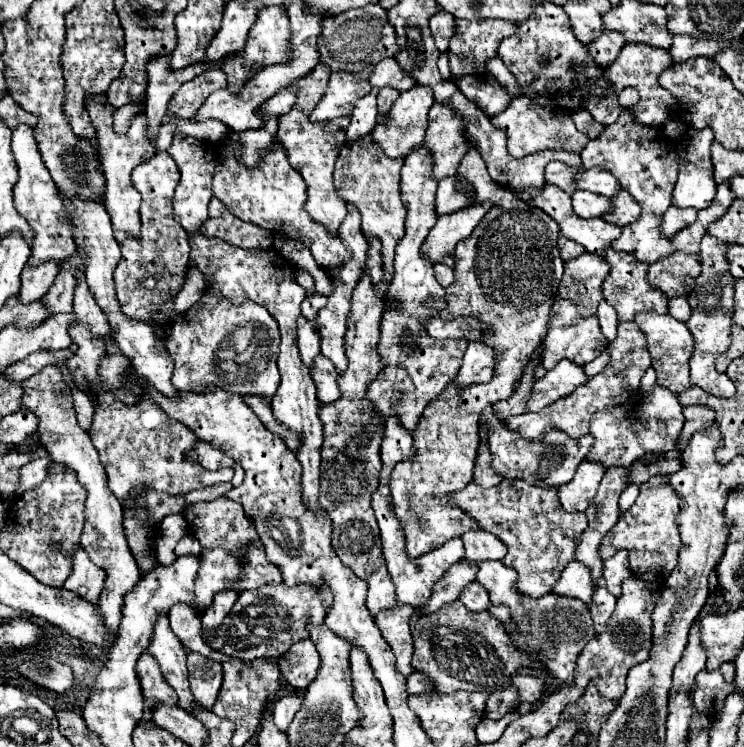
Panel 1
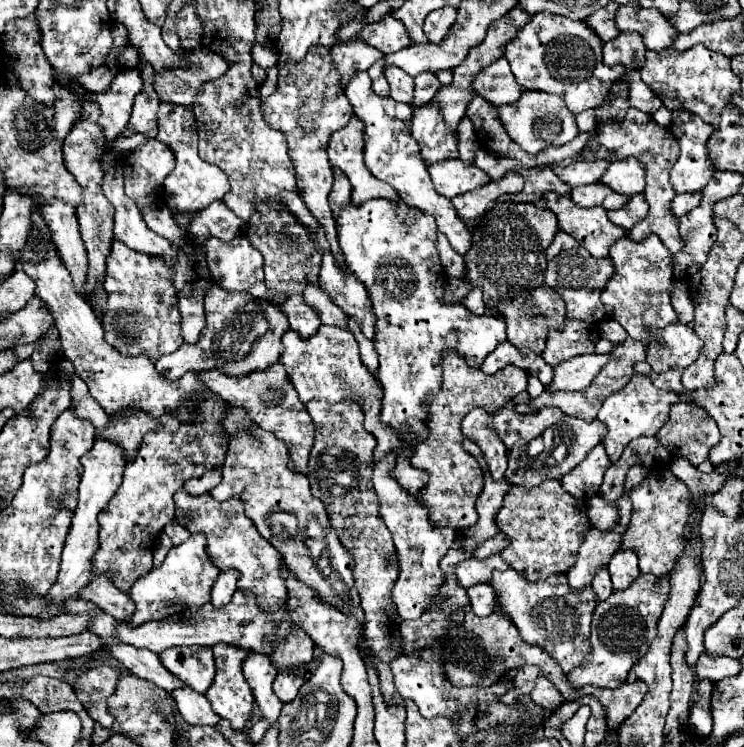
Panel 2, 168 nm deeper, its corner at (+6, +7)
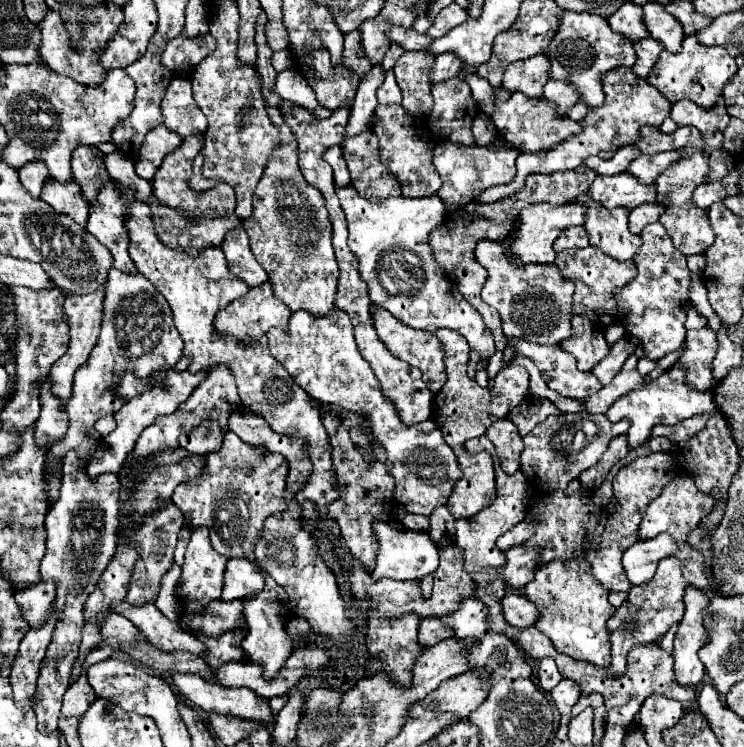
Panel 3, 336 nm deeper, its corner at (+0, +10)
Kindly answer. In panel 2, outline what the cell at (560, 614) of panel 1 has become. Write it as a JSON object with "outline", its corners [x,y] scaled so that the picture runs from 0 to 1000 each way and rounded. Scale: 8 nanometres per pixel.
{"outline":[[[691,762],[664,764],[659,775],[661,788],[667,791],[672,815],[685,826],[685,831],[696,839],[699,853],[712,861],[734,869],[745,885],[755,893],[758,901],[766,901],[777,893],[793,871],[793,831],[801,813],[796,786],[782,791],[769,791],[763,786],[763,775],[758,767],[737,772],[734,778],[710,780]]]}

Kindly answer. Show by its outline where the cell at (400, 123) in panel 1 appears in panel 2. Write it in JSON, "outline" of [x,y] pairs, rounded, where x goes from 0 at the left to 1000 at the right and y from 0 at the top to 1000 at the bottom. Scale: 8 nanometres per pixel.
{"outline":[[[565,98],[556,106],[556,135],[551,138],[551,143],[559,149],[565,141],[578,138],[589,116],[591,116],[591,108],[586,106],[583,98]]]}

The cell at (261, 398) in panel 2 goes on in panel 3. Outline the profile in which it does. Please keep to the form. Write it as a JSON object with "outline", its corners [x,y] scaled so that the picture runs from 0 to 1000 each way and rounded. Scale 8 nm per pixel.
{"outline":[[[177,270],[169,303],[175,313],[175,343],[185,364],[210,383],[210,388],[226,402],[231,412],[234,436],[247,455],[247,477],[255,479],[253,495],[269,498],[290,487],[304,487],[317,506],[317,517],[323,522],[320,527],[328,546],[352,557],[368,578],[414,589],[422,629],[403,664],[430,680],[438,680],[452,667],[457,667],[457,651],[452,645],[452,632],[446,629],[446,602],[441,597],[441,581],[433,570],[430,549],[419,544],[417,530],[392,509],[392,503],[376,490],[376,485],[363,477],[358,450],[331,463],[320,452],[298,450],[288,442],[290,420],[301,415],[312,402],[328,396],[336,388],[331,378],[325,378],[306,361],[306,351],[298,335],[280,332],[266,345],[255,345],[245,335],[228,335],[212,321],[202,292],[202,278],[194,270]]]}

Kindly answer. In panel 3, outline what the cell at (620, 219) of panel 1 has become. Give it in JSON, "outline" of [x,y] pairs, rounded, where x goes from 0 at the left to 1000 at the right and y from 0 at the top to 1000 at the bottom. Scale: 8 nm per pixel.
{"outline":[[[863,273],[858,276],[855,281],[847,281],[847,311],[849,313],[860,313],[860,308],[868,303],[868,300],[876,300],[876,297],[884,297],[887,286],[892,284],[892,278],[887,273]]]}

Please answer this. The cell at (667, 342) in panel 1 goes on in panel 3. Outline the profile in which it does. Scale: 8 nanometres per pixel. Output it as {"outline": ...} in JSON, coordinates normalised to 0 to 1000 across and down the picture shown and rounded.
{"outline":[[[957,439],[925,442],[922,469],[914,477],[914,487],[925,490],[922,511],[935,522],[946,525],[957,517],[957,479],[962,477],[965,455]]]}

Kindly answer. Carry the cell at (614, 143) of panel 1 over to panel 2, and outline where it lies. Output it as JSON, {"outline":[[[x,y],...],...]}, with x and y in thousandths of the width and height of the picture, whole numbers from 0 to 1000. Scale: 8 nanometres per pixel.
{"outline":[[[844,146],[839,162],[823,162],[823,159],[815,162],[804,175],[793,181],[793,189],[788,189],[785,202],[782,202],[785,216],[801,216],[801,213],[831,216],[841,210],[855,210],[866,221],[866,229],[868,229],[866,264],[874,280],[871,280],[871,288],[844,309],[844,317],[849,323],[863,323],[871,315],[882,312],[903,341],[917,333],[917,320],[911,315],[911,293],[901,285],[901,269],[906,266],[906,250],[901,248],[901,240],[898,240],[898,229],[911,213],[911,205],[914,205],[914,197],[903,175],[898,170],[887,170],[876,159],[876,154],[858,149],[858,146]]]}

